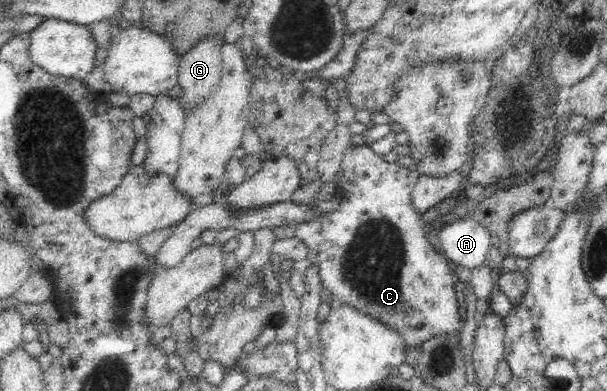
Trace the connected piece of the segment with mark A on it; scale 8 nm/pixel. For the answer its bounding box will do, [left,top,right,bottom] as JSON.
[439,219,491,270]

